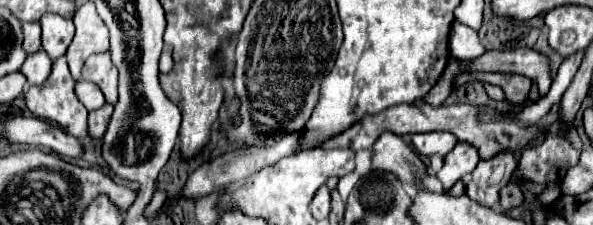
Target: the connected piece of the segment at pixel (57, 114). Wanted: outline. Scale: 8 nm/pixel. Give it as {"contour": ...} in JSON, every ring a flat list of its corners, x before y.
{"contour":[[62,55,60,59,54,61,52,65,52,73,50,77,44,81,44,85,38,85,38,87,30,87,26,93,24,93,24,99,26,99,26,107,30,109,30,113,38,119,44,119,44,121,50,121,54,125,58,125,62,131,82,139,82,137,88,137,86,135,86,117,88,117,88,111,86,107,76,99,74,95,74,79,70,75,70,69,68,69,68,63,66,63,66,55]]}

